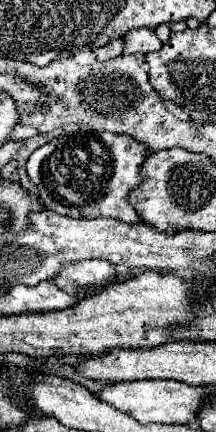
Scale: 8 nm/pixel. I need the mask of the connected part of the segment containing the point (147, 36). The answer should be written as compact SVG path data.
M131 29L125 37L125 51L123 53L135 53L135 55L145 55L151 51L161 49L161 41L155 33L155 29Z

